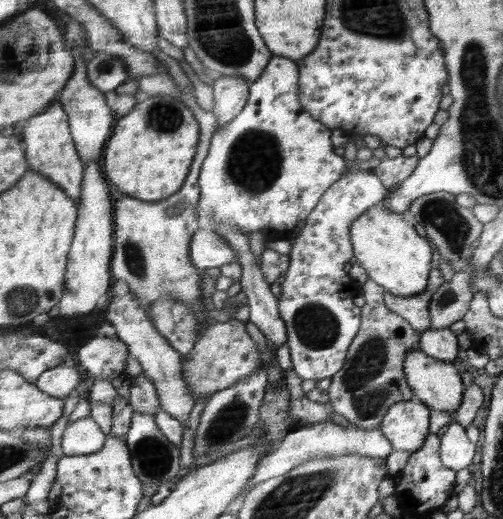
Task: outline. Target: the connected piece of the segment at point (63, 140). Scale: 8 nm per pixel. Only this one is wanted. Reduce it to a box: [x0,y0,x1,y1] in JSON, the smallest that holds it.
[21,99,85,206]

